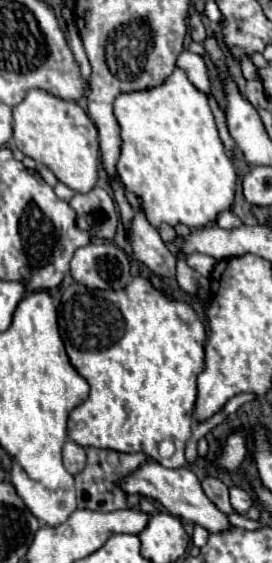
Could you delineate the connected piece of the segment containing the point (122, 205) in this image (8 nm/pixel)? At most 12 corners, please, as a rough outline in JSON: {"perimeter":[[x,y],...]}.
{"perimeter":[[111,182],[123,224],[129,226],[133,208],[123,196],[123,188]]}

